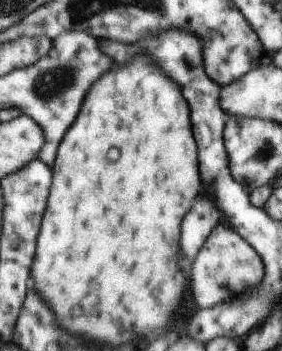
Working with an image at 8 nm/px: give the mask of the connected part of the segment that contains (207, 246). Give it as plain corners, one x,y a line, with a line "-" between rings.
221,221
199,249
189,277
189,293
192,293
195,303
201,308
210,308
234,300
253,285
257,285
265,277
265,266
255,248
251,247
235,229

